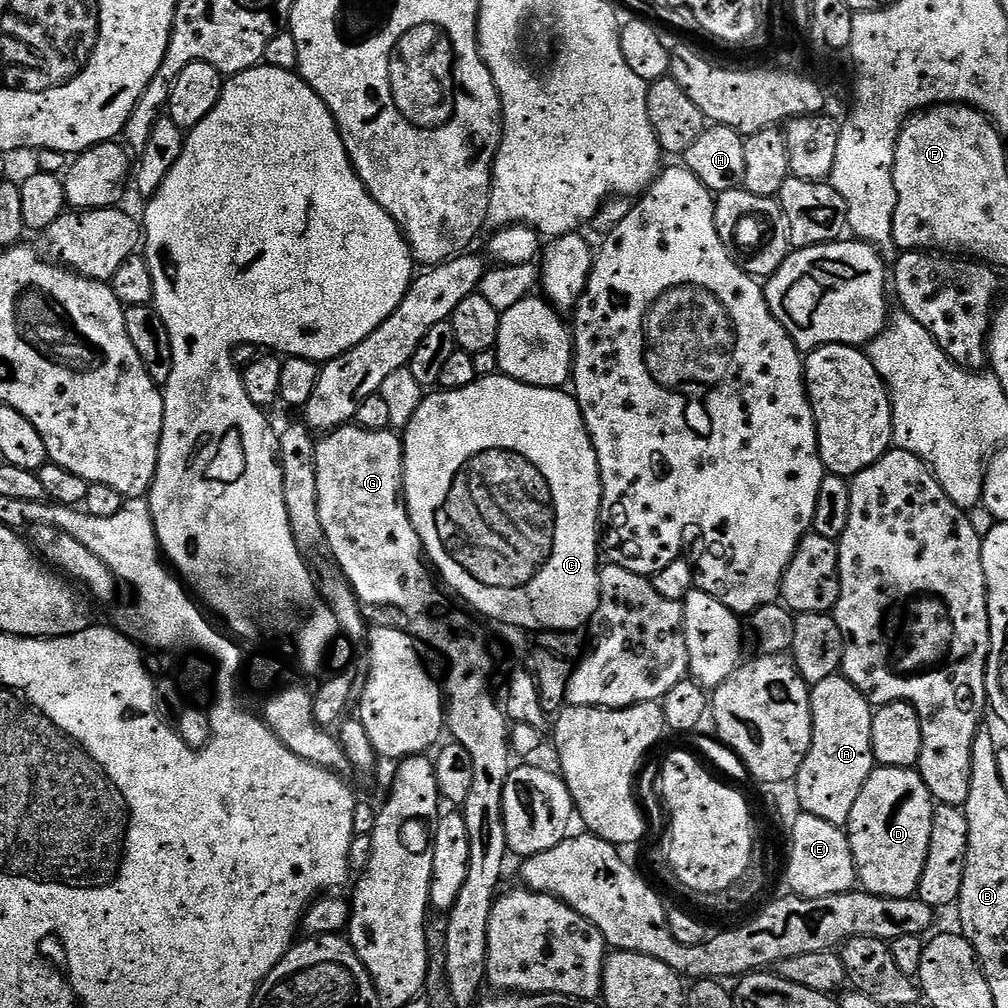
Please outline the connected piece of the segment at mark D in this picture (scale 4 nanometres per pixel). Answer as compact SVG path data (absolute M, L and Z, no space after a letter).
M873 768L870 778L862 786L862 794L854 801L854 810L846 825L852 857L861 889L875 896L906 898L916 896L922 882L922 870L926 870L926 858L930 854L930 834L934 830L934 810L937 801L932 799L926 782L916 768Z

